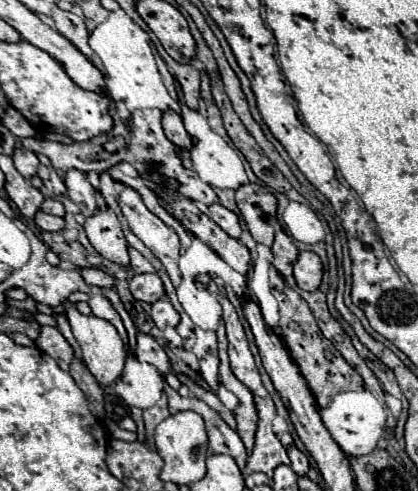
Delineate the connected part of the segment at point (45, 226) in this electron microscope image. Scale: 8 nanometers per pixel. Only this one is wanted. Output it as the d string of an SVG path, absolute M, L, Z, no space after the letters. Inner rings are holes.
M39 211L35 215L35 223L39 229L43 231L61 231L65 227L65 219L63 217L55 217L55 215L47 215L43 211Z

